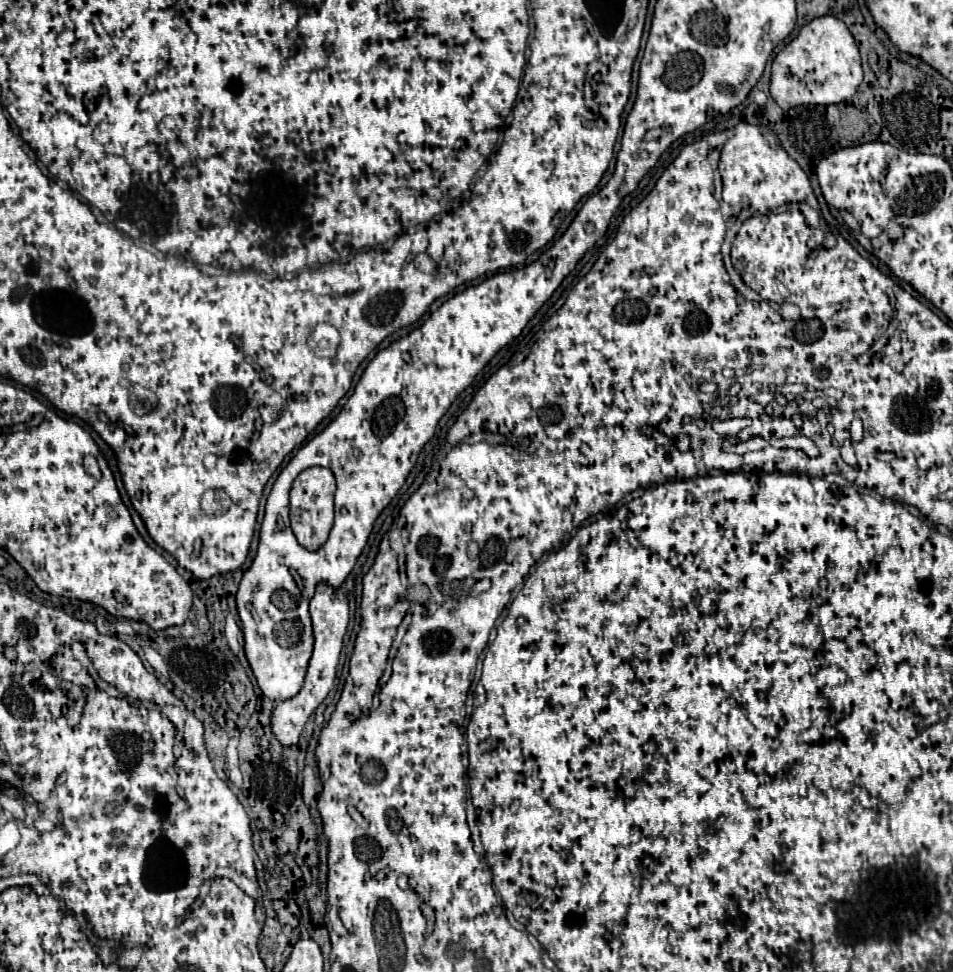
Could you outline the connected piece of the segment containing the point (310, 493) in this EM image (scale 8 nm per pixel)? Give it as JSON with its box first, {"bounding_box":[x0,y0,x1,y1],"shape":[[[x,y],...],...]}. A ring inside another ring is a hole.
{"bounding_box":[290,468,336,550],"shape":[[[308,468],[298,474],[290,490],[290,522],[294,536],[302,546],[308,550],[320,548],[334,524],[334,492],[336,492],[336,478],[328,468]]]}

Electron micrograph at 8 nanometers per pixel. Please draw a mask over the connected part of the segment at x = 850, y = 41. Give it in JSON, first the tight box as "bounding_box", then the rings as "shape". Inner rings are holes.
{"bounding_box":[770,16,862,108],"shape":[[[820,16],[802,26],[800,34],[774,58],[770,96],[782,108],[800,104],[836,104],[850,100],[862,82],[862,58],[848,26],[836,16]]]}

